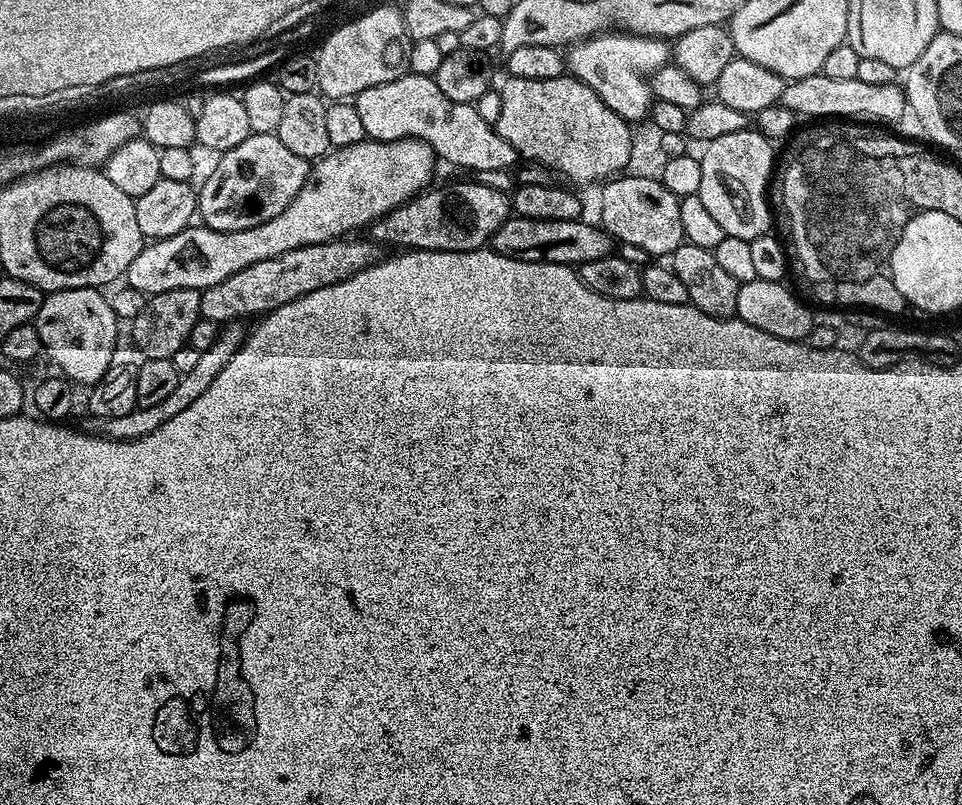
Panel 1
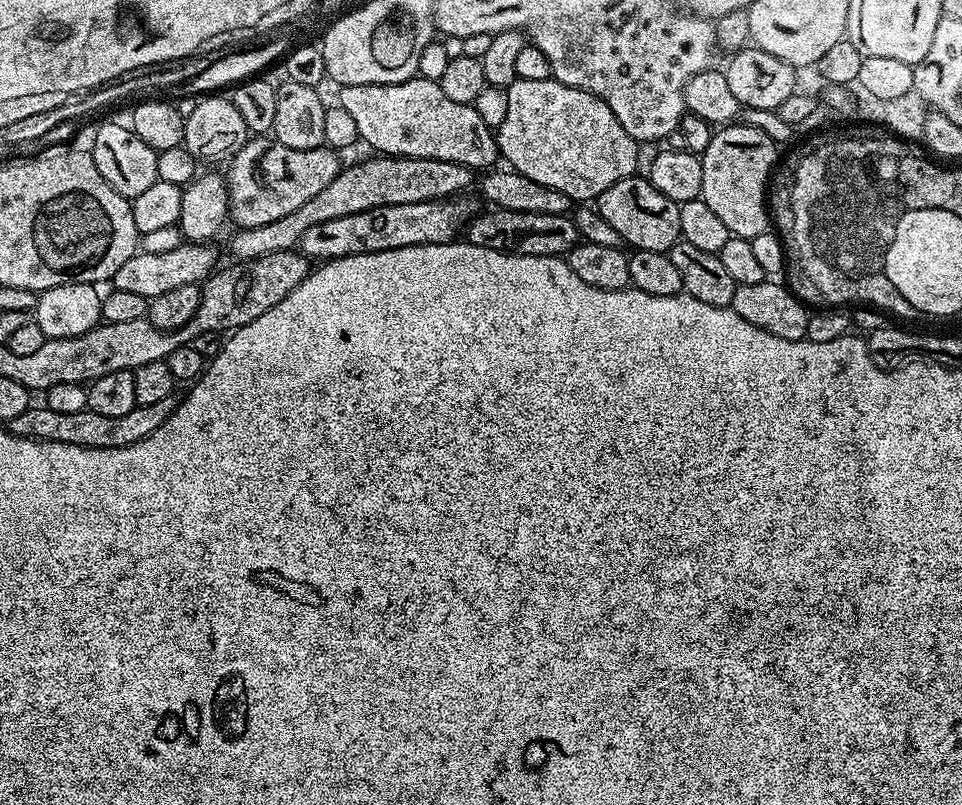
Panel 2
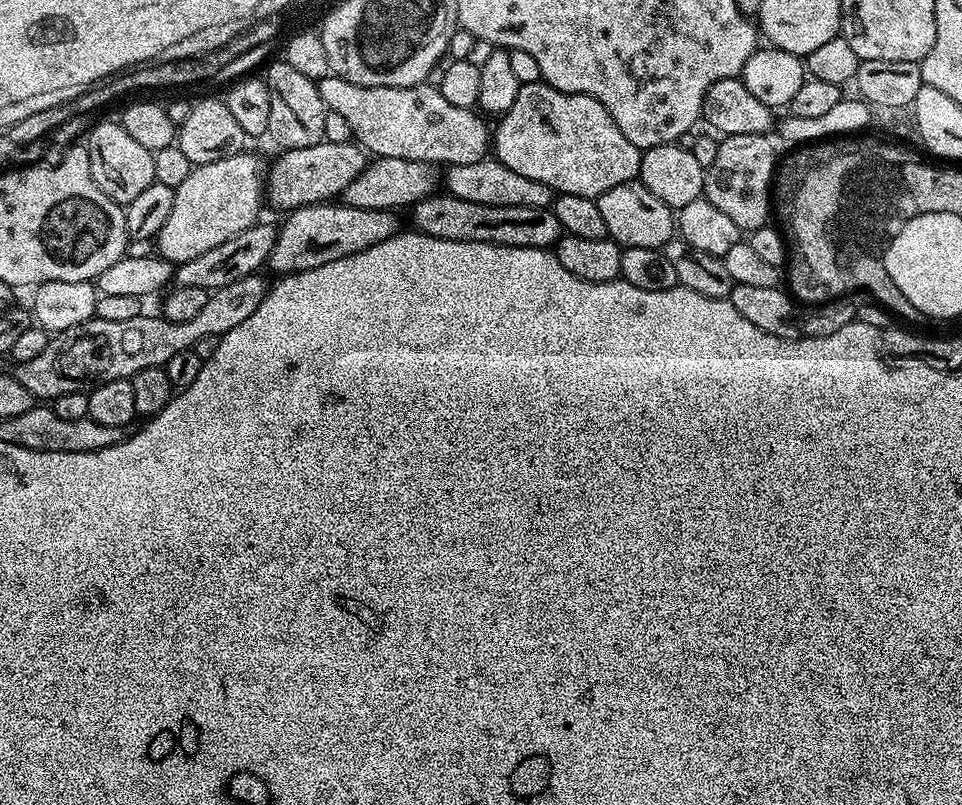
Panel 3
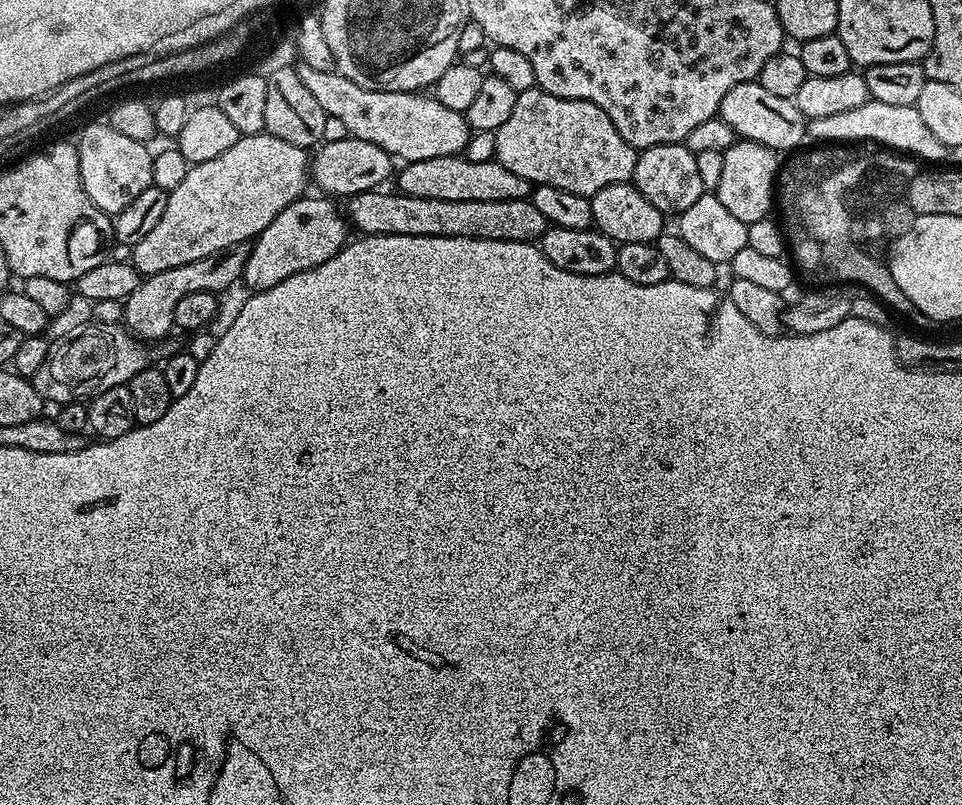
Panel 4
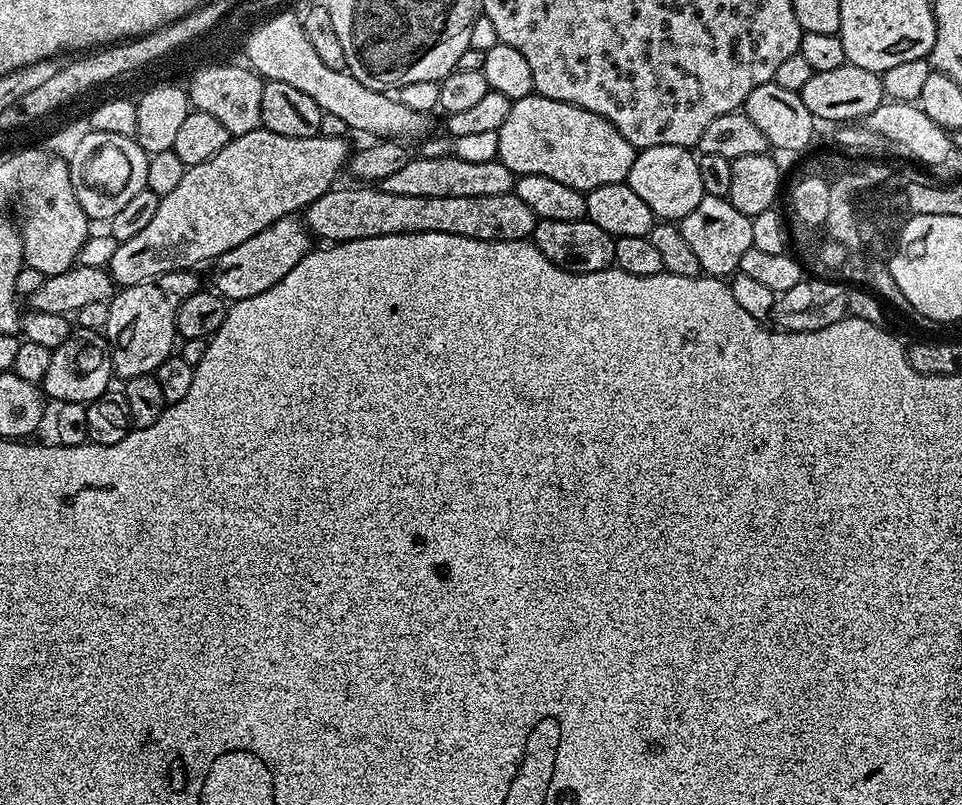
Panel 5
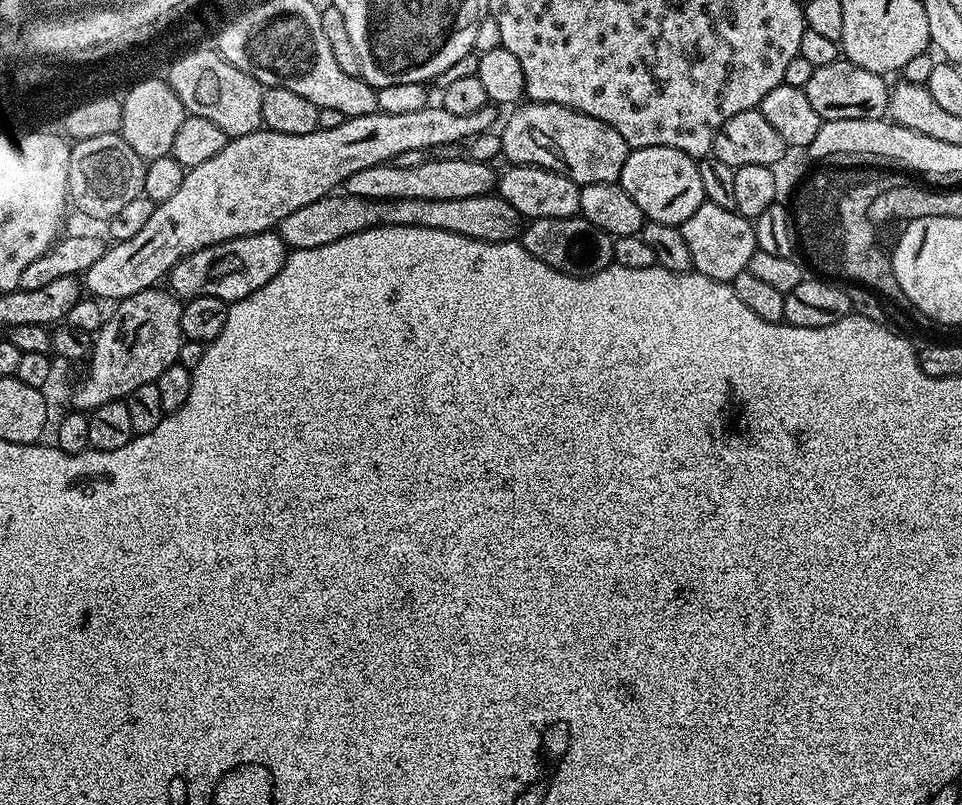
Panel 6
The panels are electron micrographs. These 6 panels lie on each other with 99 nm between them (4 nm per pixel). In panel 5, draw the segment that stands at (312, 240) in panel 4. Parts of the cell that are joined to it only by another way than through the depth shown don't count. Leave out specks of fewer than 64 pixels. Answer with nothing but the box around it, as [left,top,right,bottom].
[215,215,310,302]

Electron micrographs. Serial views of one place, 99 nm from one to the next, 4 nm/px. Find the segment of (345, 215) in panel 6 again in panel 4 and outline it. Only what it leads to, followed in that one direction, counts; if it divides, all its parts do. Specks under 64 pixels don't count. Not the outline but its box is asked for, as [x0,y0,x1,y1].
[346,190,549,242]

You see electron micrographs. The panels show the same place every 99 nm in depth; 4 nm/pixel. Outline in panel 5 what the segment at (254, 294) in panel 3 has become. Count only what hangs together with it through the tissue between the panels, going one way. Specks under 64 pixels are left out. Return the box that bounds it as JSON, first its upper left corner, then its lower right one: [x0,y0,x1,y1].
[42,328,114,405]

